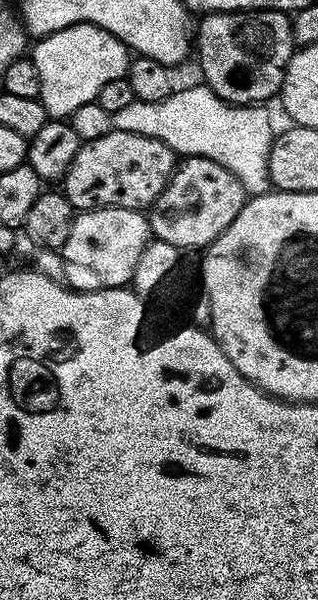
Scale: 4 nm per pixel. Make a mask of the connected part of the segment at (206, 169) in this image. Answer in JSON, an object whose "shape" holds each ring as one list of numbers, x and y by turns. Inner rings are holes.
{"shape":[[184,157,171,173,161,196,149,207,152,235,180,248,206,248,237,220,237,212,241,212,248,197,237,176,221,168,221,164,208,158]]}

